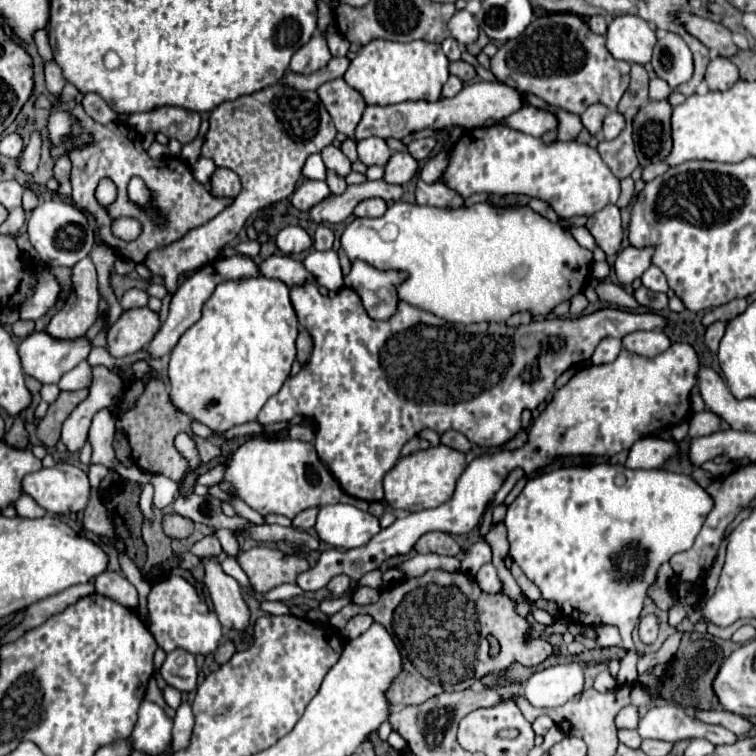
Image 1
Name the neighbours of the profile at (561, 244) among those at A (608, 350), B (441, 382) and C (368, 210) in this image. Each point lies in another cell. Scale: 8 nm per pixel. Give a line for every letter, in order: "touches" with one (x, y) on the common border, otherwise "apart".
A: apart
B: touches (450, 320)
C: touches (374, 217)

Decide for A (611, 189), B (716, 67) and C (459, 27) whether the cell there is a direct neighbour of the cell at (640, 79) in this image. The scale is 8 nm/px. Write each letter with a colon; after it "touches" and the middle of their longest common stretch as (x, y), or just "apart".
A: apart
B: apart
C: apart

